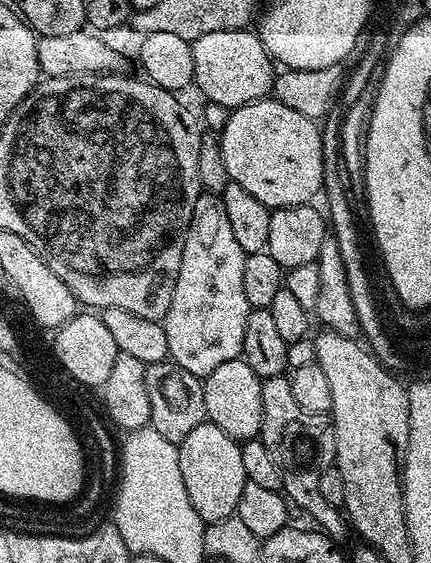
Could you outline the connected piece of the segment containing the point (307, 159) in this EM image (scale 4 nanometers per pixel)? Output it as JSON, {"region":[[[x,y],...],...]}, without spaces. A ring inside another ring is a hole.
{"region":[[[275,99],[239,105],[229,112],[228,122],[218,133],[230,181],[246,187],[270,211],[309,204],[324,184],[320,131],[317,122]]]}

